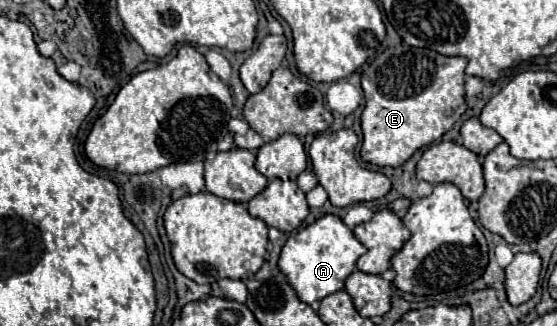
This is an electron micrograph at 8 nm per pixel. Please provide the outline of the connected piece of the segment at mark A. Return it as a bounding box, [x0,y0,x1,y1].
[279,215,367,303]

